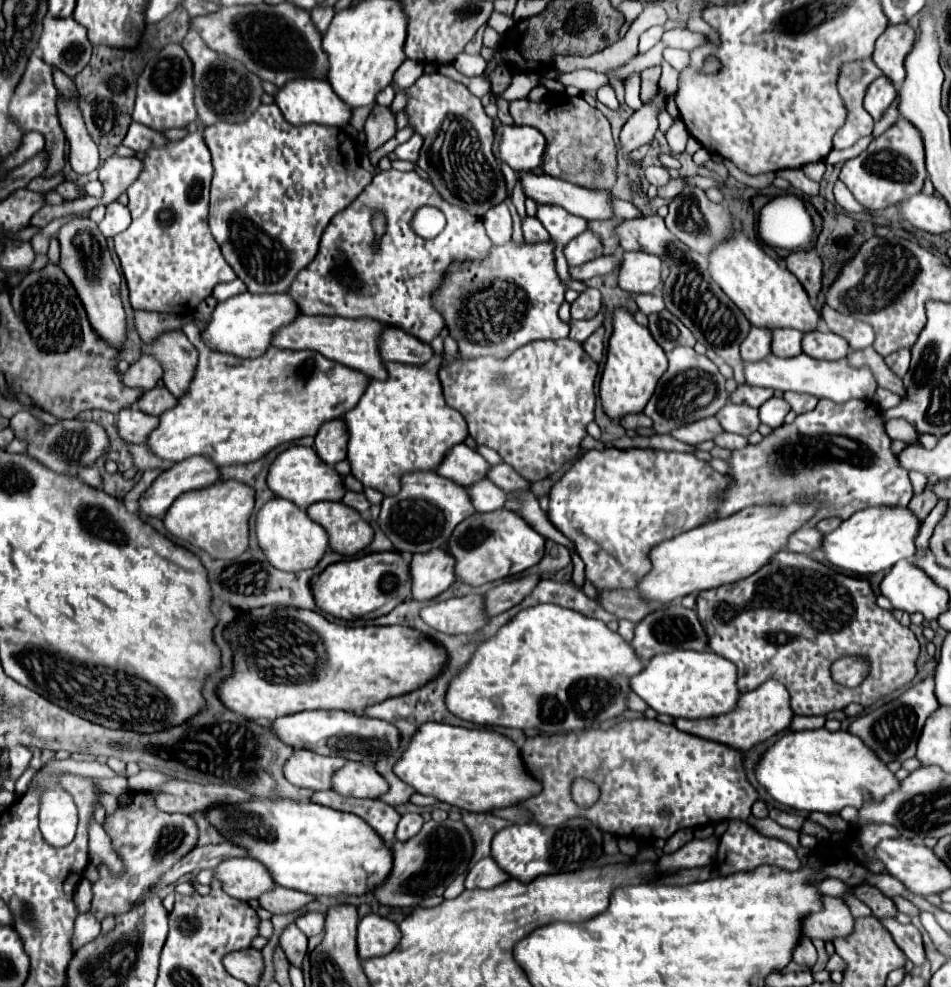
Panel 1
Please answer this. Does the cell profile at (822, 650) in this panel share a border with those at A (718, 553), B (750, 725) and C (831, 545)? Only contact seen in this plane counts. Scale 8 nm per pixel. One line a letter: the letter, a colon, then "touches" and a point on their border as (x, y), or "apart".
A: touches (744, 577)
B: touches (782, 684)
C: touches (838, 568)

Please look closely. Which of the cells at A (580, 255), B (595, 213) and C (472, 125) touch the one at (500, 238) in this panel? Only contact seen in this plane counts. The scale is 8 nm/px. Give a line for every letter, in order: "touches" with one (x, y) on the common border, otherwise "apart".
A: apart
B: apart
C: touches (491, 207)

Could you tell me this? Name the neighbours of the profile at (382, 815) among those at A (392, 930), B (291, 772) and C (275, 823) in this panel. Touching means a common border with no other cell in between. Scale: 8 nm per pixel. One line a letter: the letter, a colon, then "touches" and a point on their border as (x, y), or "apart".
A: apart
B: touches (321, 790)
C: touches (355, 815)

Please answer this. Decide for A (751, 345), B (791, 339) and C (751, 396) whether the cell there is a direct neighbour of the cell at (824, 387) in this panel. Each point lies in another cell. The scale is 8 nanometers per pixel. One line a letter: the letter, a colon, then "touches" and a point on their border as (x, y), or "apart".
A: touches (756, 361)
B: touches (785, 357)
C: touches (759, 386)

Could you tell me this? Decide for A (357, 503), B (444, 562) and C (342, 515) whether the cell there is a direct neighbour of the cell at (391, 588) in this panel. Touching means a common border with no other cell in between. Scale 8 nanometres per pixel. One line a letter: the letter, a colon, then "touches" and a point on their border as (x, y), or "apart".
A: apart
B: touches (411, 579)
C: touches (354, 556)

